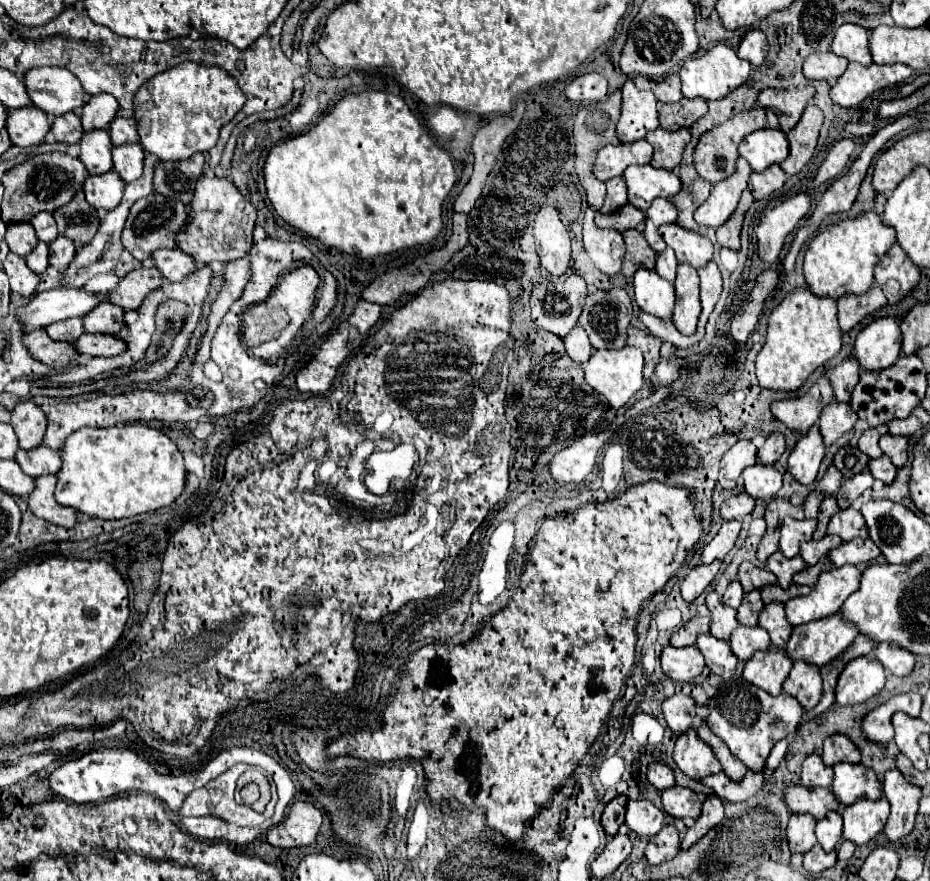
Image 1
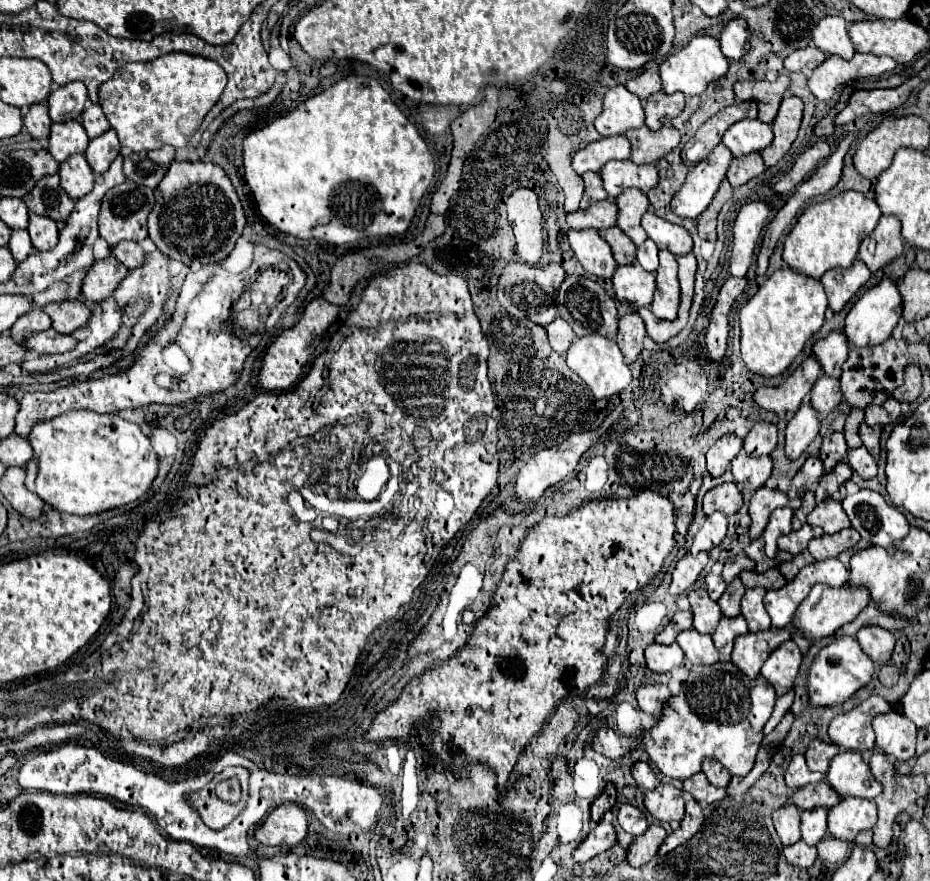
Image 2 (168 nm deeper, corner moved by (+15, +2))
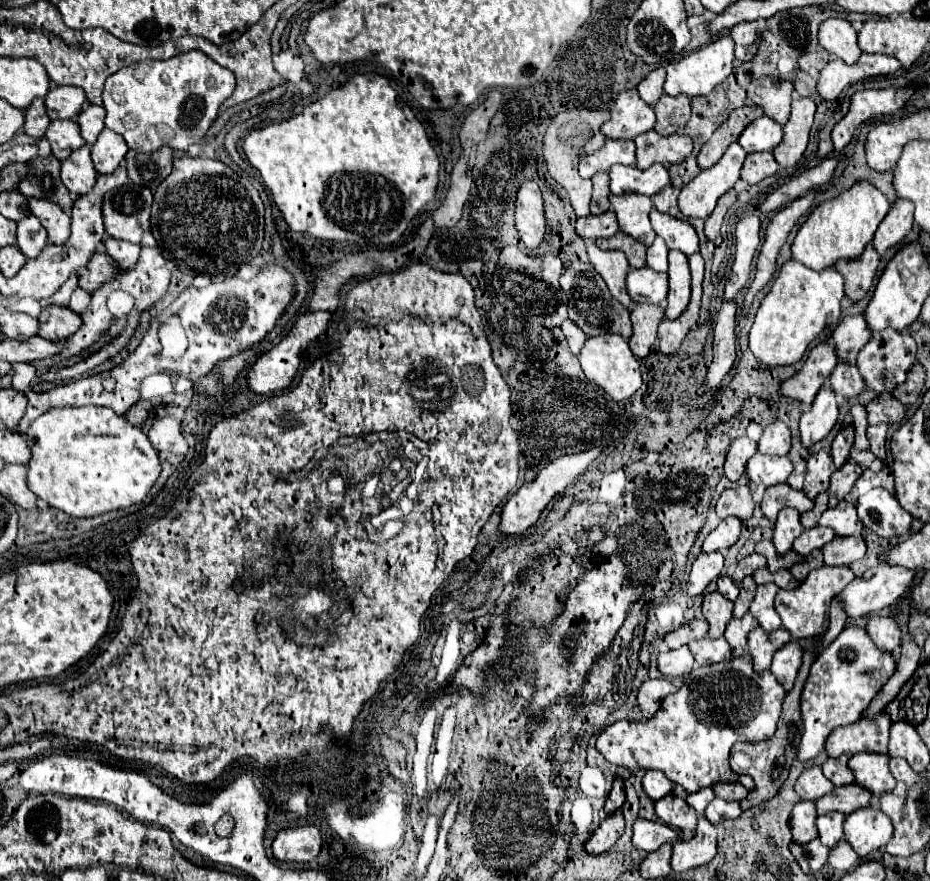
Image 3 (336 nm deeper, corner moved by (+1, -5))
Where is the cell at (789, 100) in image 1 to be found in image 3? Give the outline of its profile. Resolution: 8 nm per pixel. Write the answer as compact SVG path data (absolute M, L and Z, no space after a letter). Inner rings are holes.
M762 77L750 83L748 99L764 109L764 115L774 119L776 123L784 125L790 115L790 101L792 101L792 83L780 81L776 77Z

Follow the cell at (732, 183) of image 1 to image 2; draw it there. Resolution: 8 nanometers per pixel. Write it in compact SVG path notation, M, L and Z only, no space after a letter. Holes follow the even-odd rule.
M718 144L708 158L690 168L684 186L672 198L672 212L680 218L698 218L710 206L720 182L726 178L730 162L730 150Z

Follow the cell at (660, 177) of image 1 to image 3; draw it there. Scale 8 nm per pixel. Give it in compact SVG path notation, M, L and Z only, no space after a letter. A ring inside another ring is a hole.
M654 163L652 167L640 171L636 167L614 165L610 169L610 191L614 195L622 193L640 193L640 195L656 195L664 185L668 185L670 177L664 165Z

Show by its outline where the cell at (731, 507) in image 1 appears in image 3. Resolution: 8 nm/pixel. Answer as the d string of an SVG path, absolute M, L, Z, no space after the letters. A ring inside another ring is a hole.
M738 485L738 487L726 489L716 503L716 513L720 519L734 515L734 517L746 521L752 517L752 511L754 511L754 501L752 501L752 491L748 485Z

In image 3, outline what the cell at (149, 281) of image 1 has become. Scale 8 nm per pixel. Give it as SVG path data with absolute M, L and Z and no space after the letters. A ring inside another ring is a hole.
M98 251L94 253L94 257L90 257L90 265L86 265L82 273L78 273L78 285L88 293L94 293L104 281L116 275L118 275L118 265L114 265L108 253Z

